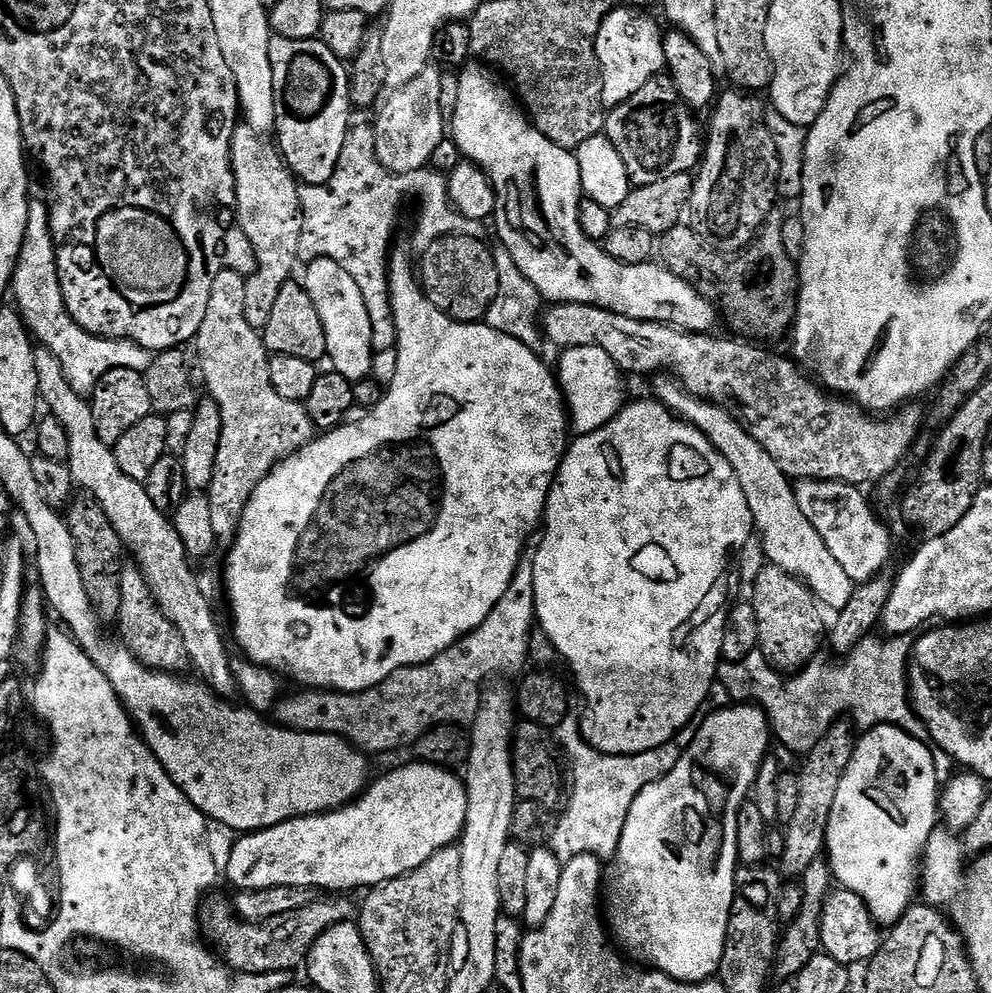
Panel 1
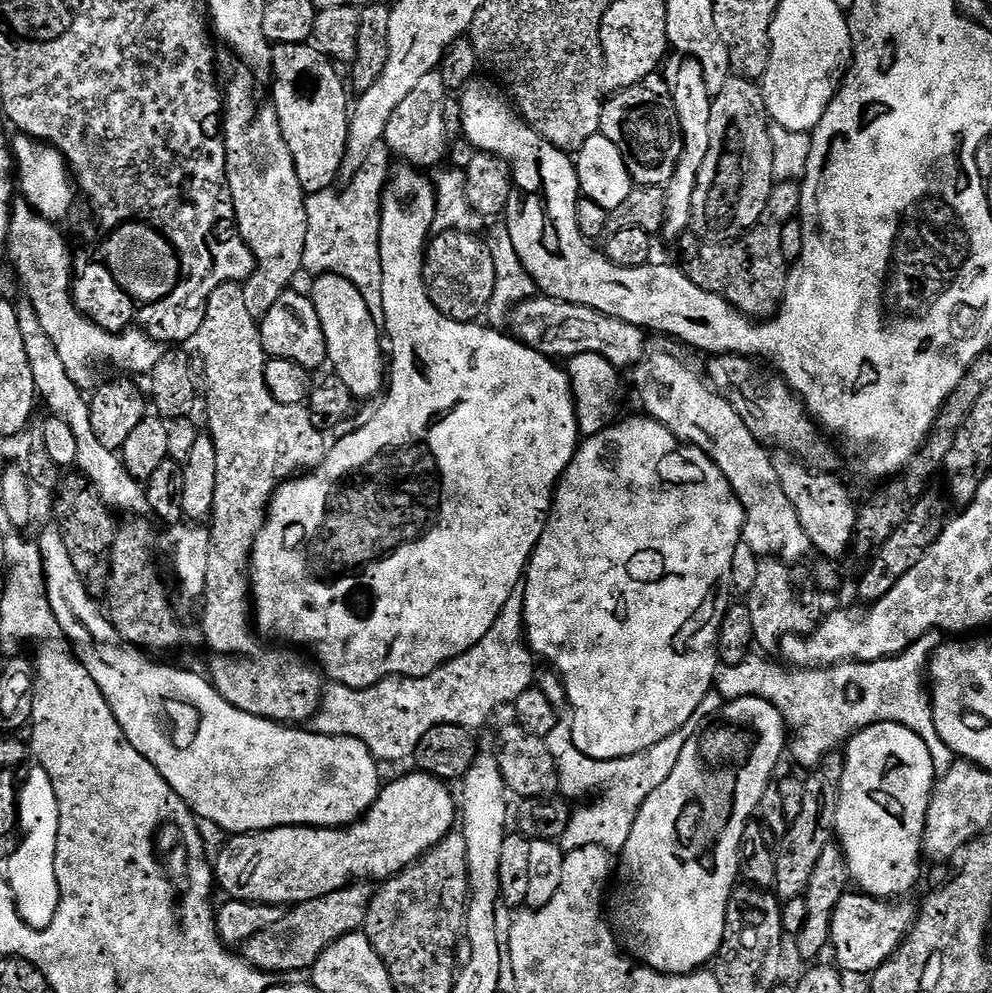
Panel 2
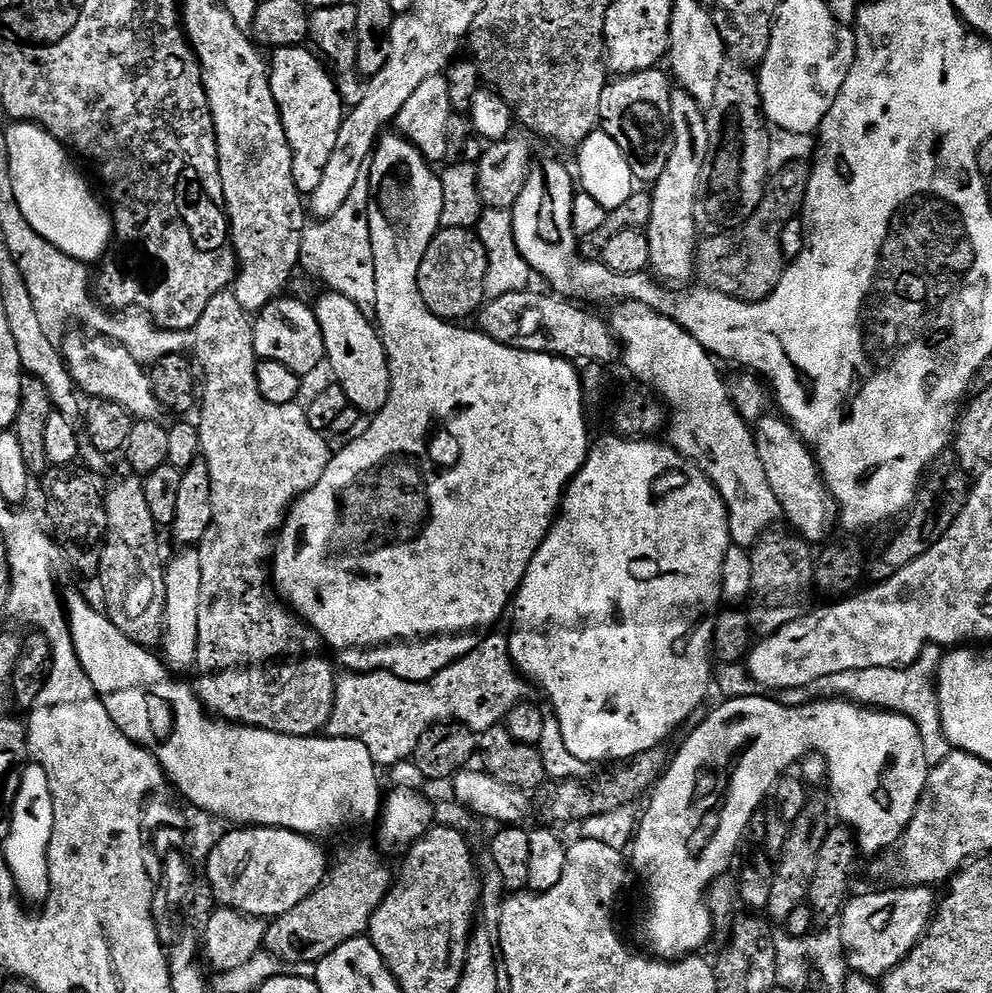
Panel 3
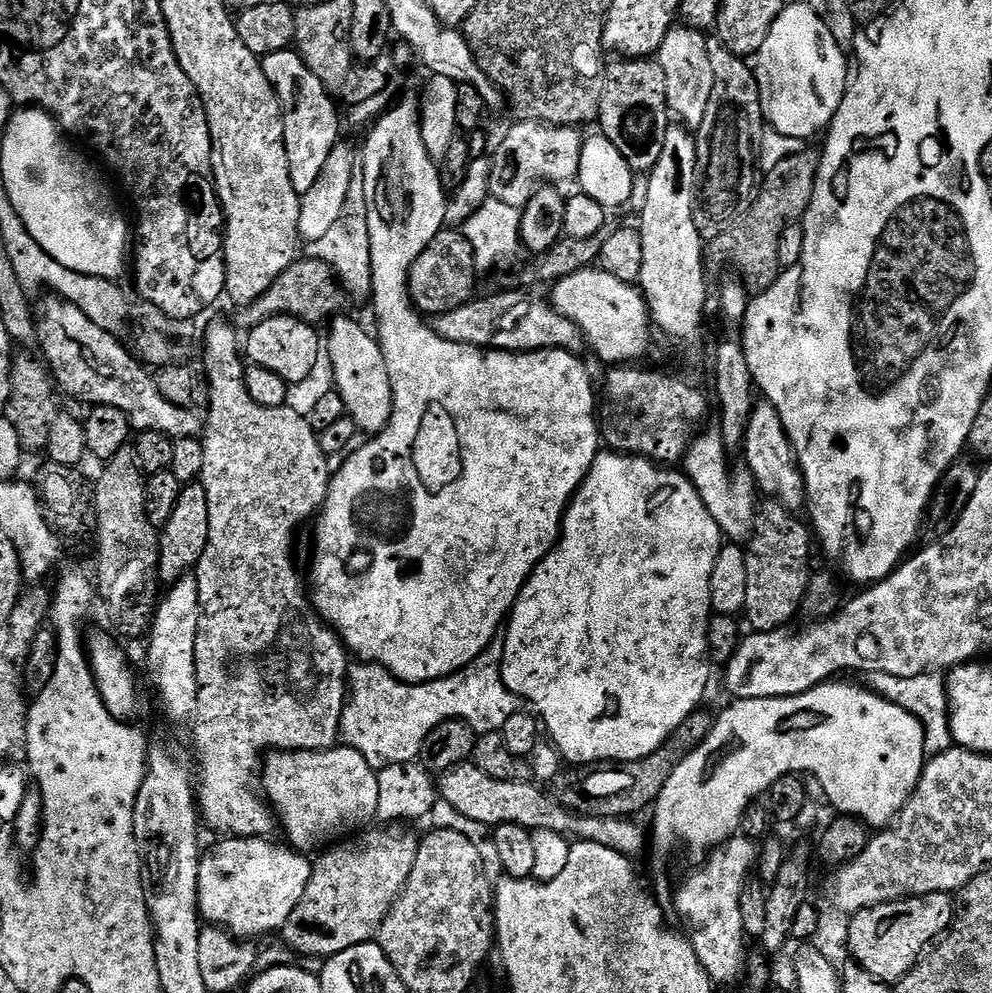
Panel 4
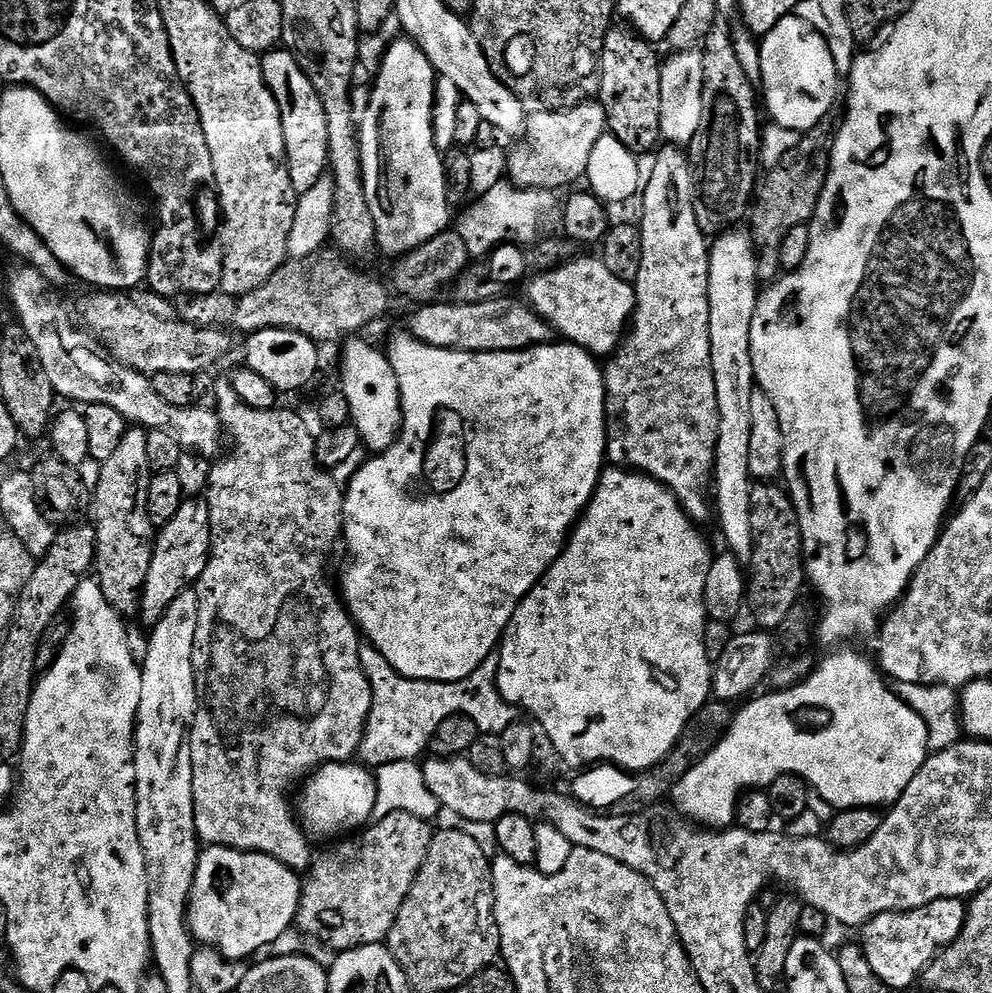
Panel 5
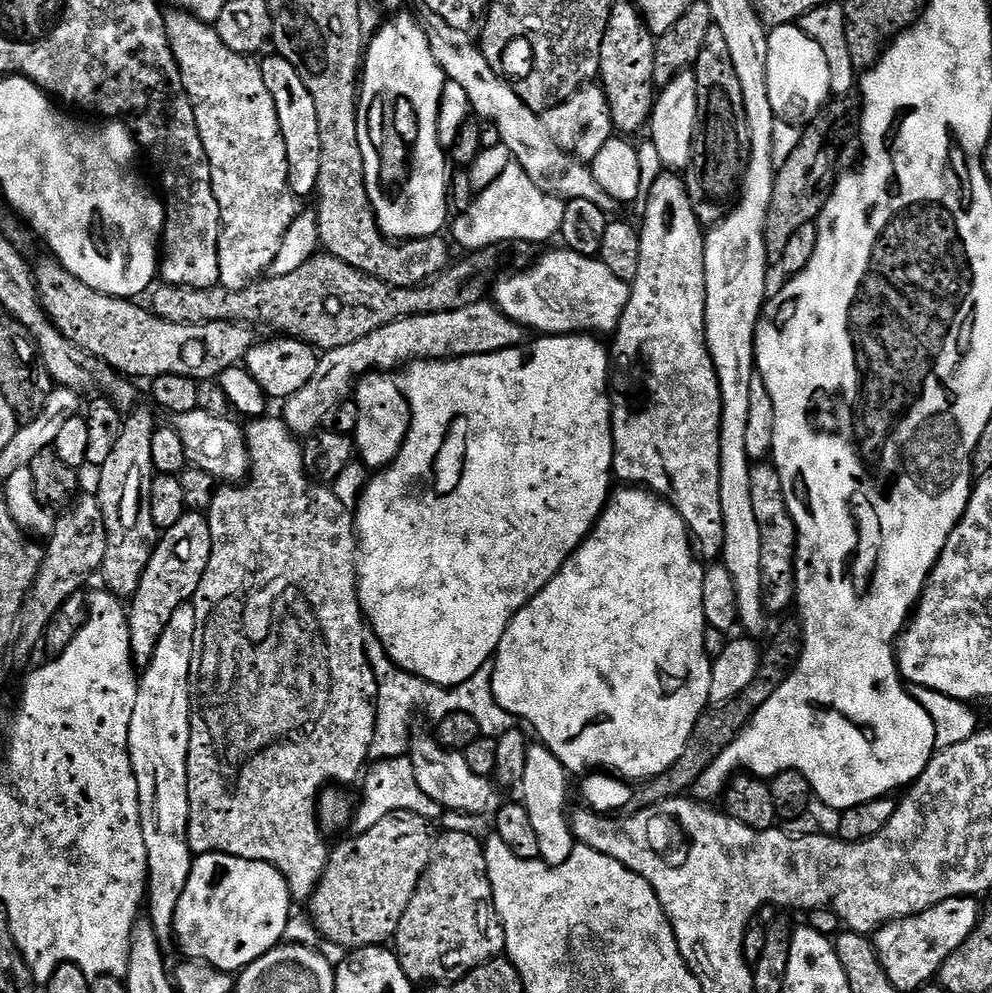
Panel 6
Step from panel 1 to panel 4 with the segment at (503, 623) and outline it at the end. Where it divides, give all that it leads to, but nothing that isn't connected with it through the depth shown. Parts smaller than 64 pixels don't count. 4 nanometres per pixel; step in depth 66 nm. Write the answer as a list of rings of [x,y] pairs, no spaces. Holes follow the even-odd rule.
[[[493,642],[491,646],[482,654],[478,654],[478,658],[474,658],[474,662],[470,662],[460,672],[455,672],[449,676],[443,676],[437,680],[428,680],[424,684],[408,684],[404,680],[397,680],[391,672],[388,672],[380,664],[370,664],[367,662],[352,662],[348,665],[348,702],[344,706],[342,714],[342,722],[340,723],[340,740],[345,745],[354,750],[358,750],[358,754],[362,754],[362,758],[366,758],[366,762],[371,768],[381,769],[387,768],[390,764],[410,764],[419,757],[420,751],[423,748],[423,742],[427,736],[435,730],[440,723],[445,723],[448,720],[464,720],[477,734],[486,732],[499,732],[501,728],[506,726],[506,722],[510,722],[510,718],[514,718],[516,712],[521,711],[522,701],[520,697],[515,696],[506,686],[506,682],[502,680],[502,658],[504,657],[503,643]]]

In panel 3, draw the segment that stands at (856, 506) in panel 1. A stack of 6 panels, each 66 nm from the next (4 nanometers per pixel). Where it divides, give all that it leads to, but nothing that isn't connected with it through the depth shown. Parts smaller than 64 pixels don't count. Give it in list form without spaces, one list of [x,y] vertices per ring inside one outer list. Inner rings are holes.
[[[772,415],[762,416],[754,426],[758,456],[762,458],[762,466],[766,469],[766,478],[770,481],[770,488],[774,490],[774,498],[778,498],[783,519],[788,519],[793,524],[791,527],[809,545],[823,545],[828,540],[827,536],[838,528],[836,499],[824,484],[811,448],[797,436],[795,428],[783,415]]]

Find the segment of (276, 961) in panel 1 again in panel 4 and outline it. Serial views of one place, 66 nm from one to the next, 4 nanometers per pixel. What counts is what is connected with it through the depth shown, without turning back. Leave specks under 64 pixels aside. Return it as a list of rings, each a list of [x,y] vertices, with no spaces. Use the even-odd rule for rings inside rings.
[[[404,826],[376,827],[361,831],[351,838],[341,839],[315,857],[310,882],[306,886],[306,894],[302,894],[298,906],[292,911],[290,918],[286,918],[282,929],[284,947],[292,949],[297,957],[322,956],[327,958],[342,950],[350,950],[350,946],[367,944],[377,939],[386,914],[400,897],[401,890],[410,878],[410,870],[414,870],[414,858],[420,849],[421,837],[407,832],[404,829],[407,827]]]

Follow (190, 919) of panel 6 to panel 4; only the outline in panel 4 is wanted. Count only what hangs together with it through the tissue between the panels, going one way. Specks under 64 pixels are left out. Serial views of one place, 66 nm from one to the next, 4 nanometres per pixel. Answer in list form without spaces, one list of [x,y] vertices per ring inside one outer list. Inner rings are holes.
[[[238,836],[224,838],[212,849],[203,853],[198,870],[198,894],[200,895],[200,915],[209,925],[219,926],[237,938],[256,938],[267,932],[279,933],[286,918],[298,906],[306,886],[310,882],[313,861],[305,853],[287,843],[275,844],[275,839],[263,836]]]

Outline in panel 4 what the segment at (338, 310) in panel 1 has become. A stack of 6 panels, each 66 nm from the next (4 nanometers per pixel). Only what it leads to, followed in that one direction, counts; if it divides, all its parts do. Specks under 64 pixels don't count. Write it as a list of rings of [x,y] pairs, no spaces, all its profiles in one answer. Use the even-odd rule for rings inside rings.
[[[337,315],[331,321],[328,336],[326,332],[326,360],[332,363],[332,376],[344,403],[343,411],[355,420],[361,433],[375,434],[384,429],[392,417],[392,387],[386,358],[379,339],[369,329],[368,333],[358,321],[344,315]]]

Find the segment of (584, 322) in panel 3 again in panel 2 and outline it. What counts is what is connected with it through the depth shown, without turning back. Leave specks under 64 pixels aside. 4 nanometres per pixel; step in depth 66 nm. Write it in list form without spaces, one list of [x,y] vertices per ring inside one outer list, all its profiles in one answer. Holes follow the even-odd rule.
[[[537,294],[518,305],[510,317],[511,335],[543,356],[571,358],[578,354],[602,354],[617,370],[631,369],[646,355],[645,329],[622,322],[581,304],[556,300],[553,296]]]

